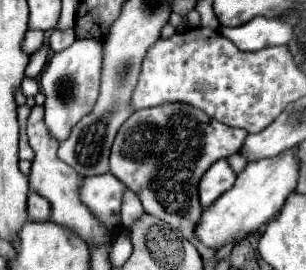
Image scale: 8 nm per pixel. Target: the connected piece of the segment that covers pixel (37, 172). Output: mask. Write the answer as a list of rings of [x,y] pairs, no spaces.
[[[34,106],[32,114],[28,118],[28,138],[30,138],[30,146],[36,152],[36,158],[32,160],[32,172],[30,172],[30,188],[40,194],[42,198],[46,198],[50,202],[50,210],[52,210],[52,222],[66,226],[66,228],[74,228],[82,238],[86,238],[92,246],[102,246],[104,242],[110,240],[110,232],[90,214],[90,210],[86,210],[86,206],[82,206],[80,198],[78,198],[78,186],[82,182],[82,176],[74,172],[74,168],[66,166],[58,156],[58,142],[56,138],[50,134],[50,130],[44,124],[44,106]]]

